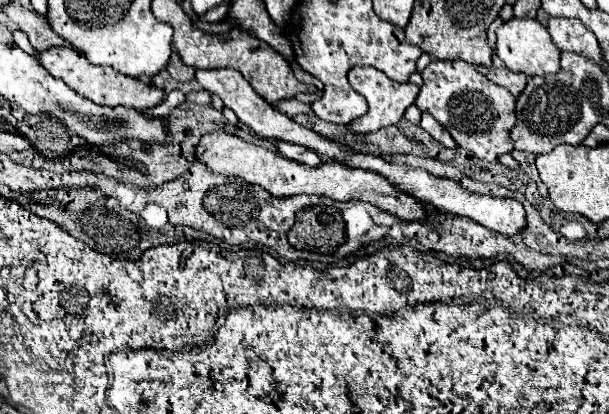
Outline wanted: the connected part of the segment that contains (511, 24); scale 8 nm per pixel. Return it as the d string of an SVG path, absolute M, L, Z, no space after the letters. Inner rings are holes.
M512 17L510 21L502 23L496 31L496 55L504 61L504 65L512 71L520 71L526 75L548 75L560 71L560 51L552 45L548 29L538 19L518 19Z

